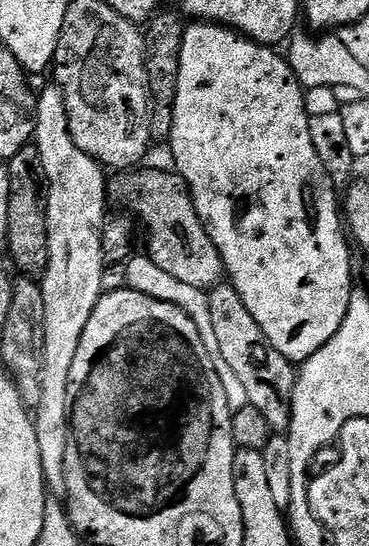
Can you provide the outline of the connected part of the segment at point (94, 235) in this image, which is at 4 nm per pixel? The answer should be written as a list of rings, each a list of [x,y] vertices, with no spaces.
[[[49,84],[44,91],[39,91],[36,99],[36,132],[34,145],[42,156],[42,168],[48,181],[48,239],[50,240],[50,260],[42,279],[44,299],[46,300],[46,336],[42,348],[42,400],[34,407],[34,432],[36,433],[36,451],[42,455],[42,472],[49,495],[66,495],[66,448],[70,437],[70,364],[78,352],[82,332],[98,304],[102,288],[102,276],[105,268],[102,252],[102,224],[106,217],[104,209],[110,206],[109,179],[105,176],[105,167],[95,162],[70,136],[70,124],[66,116],[64,93],[55,84]]]

